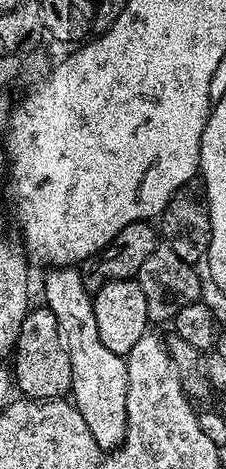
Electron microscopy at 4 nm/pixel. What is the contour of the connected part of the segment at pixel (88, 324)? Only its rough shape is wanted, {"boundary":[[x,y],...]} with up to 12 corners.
{"boundary":[[57,267],[42,302],[57,317],[70,398],[100,452],[123,444],[127,360],[101,341],[82,274]]}

